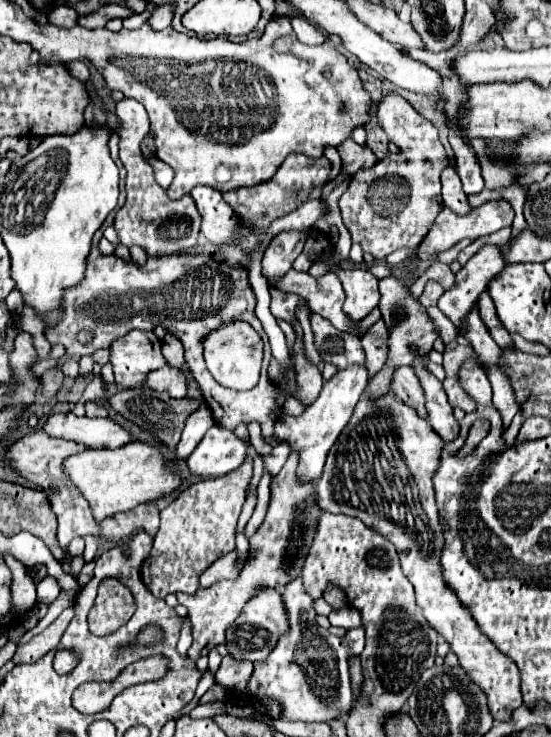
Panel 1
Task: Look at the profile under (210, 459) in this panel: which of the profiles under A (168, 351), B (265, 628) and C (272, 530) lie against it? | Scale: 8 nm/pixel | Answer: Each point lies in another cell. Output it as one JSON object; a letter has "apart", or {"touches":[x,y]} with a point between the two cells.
{"A":"apart","B":"apart","C":"apart"}

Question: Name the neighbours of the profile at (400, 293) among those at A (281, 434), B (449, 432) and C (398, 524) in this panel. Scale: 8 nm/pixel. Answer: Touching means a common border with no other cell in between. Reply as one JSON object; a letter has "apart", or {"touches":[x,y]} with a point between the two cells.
{"A":{"touches":[366,387]},"B":{"touches":[412,352]},"C":{"touches":[376,397]}}

